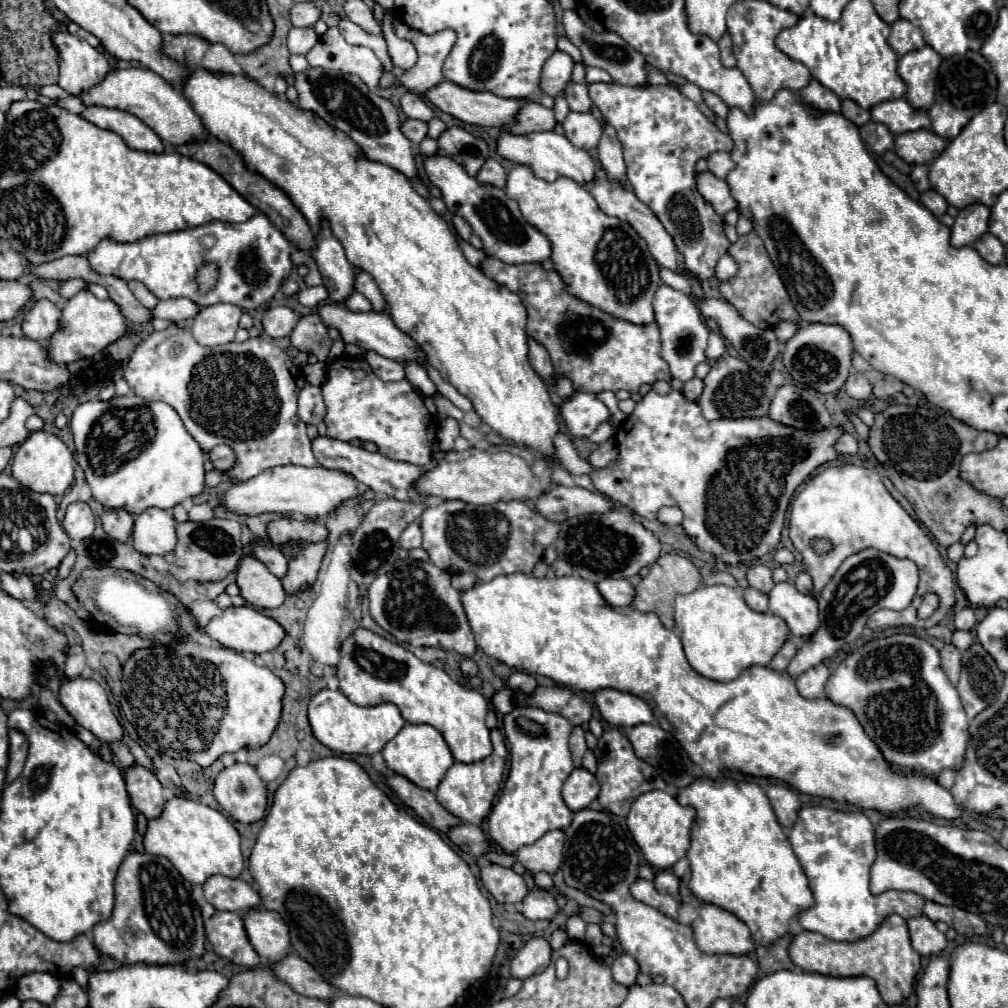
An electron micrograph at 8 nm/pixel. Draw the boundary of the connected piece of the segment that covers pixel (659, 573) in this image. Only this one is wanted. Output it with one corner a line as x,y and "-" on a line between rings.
663,554
659,560
649,568
649,574
635,586
635,602
633,606
641,612
653,612
659,616
665,628
673,628
673,600
679,594
695,592
701,586
701,574
697,566
679,554

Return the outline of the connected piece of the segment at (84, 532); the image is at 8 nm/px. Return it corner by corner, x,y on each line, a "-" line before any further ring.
85,502
69,504
67,512
65,512
63,528
69,534
69,538
75,542
89,538
95,530
95,518
93,518
91,508

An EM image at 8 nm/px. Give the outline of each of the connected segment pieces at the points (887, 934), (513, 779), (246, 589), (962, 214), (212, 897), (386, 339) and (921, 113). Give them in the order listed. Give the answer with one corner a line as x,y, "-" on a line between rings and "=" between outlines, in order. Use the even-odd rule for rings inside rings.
891,914
873,934
857,942
835,942
821,934
803,930
793,936
789,944
789,958
805,972
819,972
827,976
869,976
877,982
877,990
889,1006
901,1004
911,994
915,976
921,970
921,956
913,950
907,922
899,914
=
521,704
515,706
513,712
503,716
503,728
509,742
511,770
505,780
505,788
487,818
487,834
505,852
515,854
521,846
533,844
549,830
565,830
573,818
573,812
567,808
567,804
561,798
561,786
573,770
573,760
567,744
573,726
567,718
561,718
559,714
545,712
537,706
-
519,716
543,724
545,736
531,738
523,730
517,730
515,720
=
244,526
241,534
243,544
243,560
237,570
237,586
241,596
257,606
257,608
279,608
287,596
283,584
277,576
273,576
263,562
249,555
250,543
253,536
=
971,204
959,210
955,224
951,228
953,246
971,246
981,234
987,232
989,208
985,204
=
209,878
203,886
207,902
211,902
217,910
229,910
245,914
261,906
259,894
243,880
233,878
=
335,302
335,304
321,306
317,310
317,314
325,322
325,326
337,328
345,342
357,344
363,350
375,350
377,354
381,354
385,358
397,358
397,362
415,360
415,362
421,364
425,360
425,354
421,354
421,350
417,350
417,346
413,346
413,342
409,342
407,334
401,334
401,330
397,330
397,326
393,326
393,320
385,312
375,312
375,310
371,310
371,312
353,312
343,302
=
897,98
897,100
889,100
889,102
881,102
873,106
871,118
875,122
885,124
893,134
903,134
903,132
921,130
921,128
931,126
929,112
909,106
905,98

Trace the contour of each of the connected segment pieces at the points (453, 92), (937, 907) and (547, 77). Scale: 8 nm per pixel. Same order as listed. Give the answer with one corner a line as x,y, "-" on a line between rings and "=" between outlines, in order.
445,80
421,96
435,108
463,122
497,128
501,122
509,122
509,118
513,118
513,114
517,114
517,110
525,104
525,100
507,100
489,92
461,90
461,86
453,86
=
927,900
923,906
923,914
933,922
937,922
937,920
945,922
947,926
955,928
959,934
965,934
965,936
987,934
987,926
985,926
985,920
981,916
971,914
967,910
961,910
957,906
943,906
943,904
=
555,52
543,68
541,76
541,90
553,98
565,96
565,88
571,82
571,70
573,70
573,60
565,52

